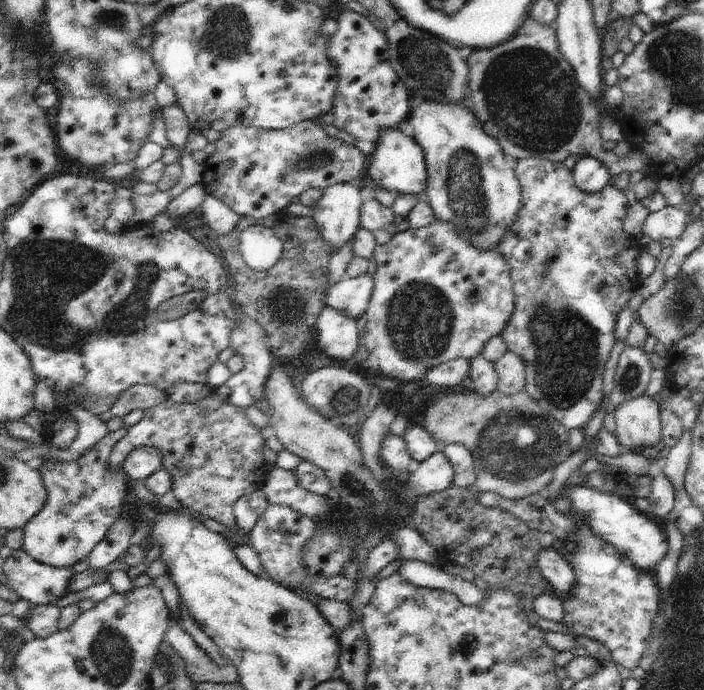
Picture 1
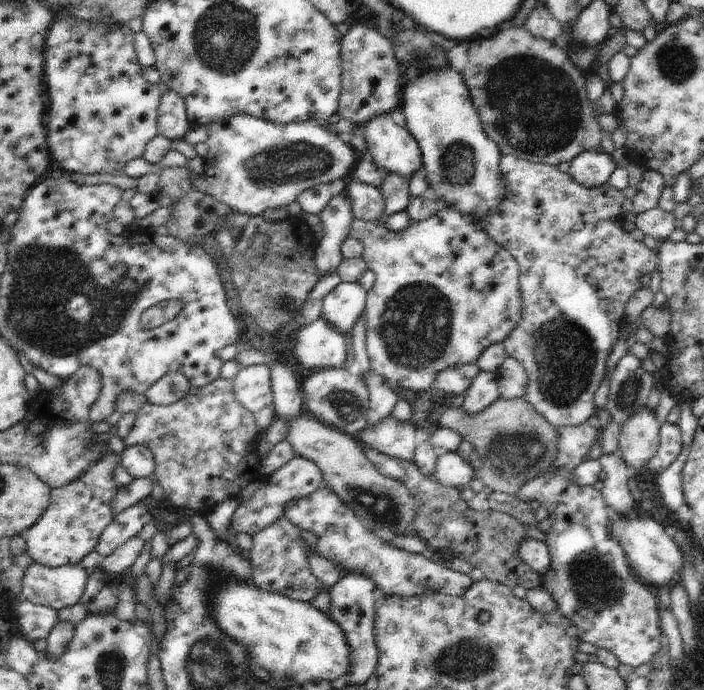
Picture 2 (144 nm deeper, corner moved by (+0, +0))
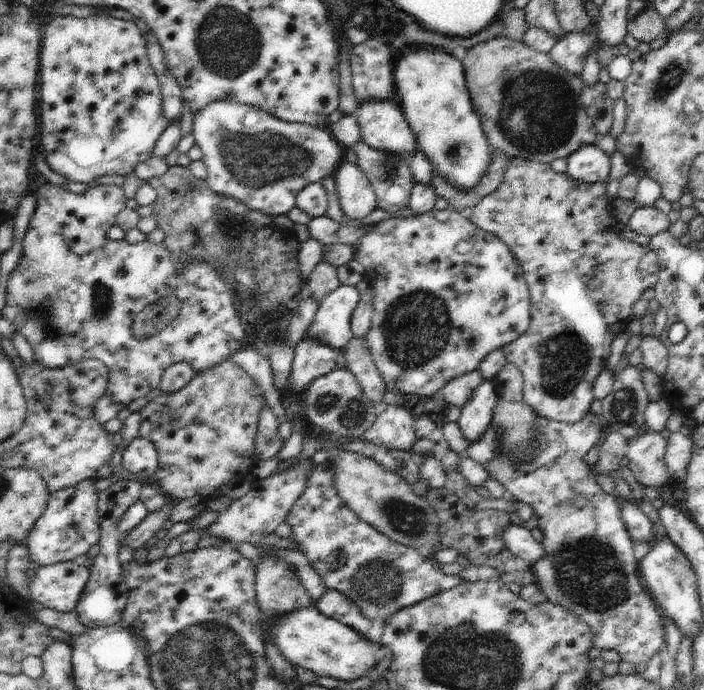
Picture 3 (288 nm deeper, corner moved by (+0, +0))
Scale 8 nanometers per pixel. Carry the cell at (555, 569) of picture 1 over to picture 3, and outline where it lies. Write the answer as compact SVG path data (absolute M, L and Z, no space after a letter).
M511 524L511 526L503 532L503 542L505 542L505 546L507 546L515 556L519 556L521 560L525 560L529 566L535 564L535 562L543 556L543 552L545 552L543 544L535 542L535 540L531 538L529 530L523 528L523 526L517 526L517 524Z

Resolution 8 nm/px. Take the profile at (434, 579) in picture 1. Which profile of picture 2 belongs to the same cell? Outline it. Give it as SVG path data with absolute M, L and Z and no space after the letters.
M325 484L315 490L313 494L291 500L291 504L285 506L283 516L297 524L301 530L309 530L319 536L315 544L317 556L323 556L327 560L333 560L337 566L341 566L341 576L345 574L363 574L371 578L375 586L375 600L385 598L411 598L411 596L431 596L431 594L445 594L445 596L463 596L473 580L471 576L453 572L437 562L431 562L425 556L409 554L405 550L399 550L379 538L375 538L363 522L353 514L353 510L343 504L337 494L333 494Z

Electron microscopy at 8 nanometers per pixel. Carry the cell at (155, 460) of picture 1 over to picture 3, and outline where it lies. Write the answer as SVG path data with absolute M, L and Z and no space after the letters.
M135 438L123 452L119 470L123 470L125 474L139 474L143 480L151 480L157 466L159 466L159 454L153 442Z

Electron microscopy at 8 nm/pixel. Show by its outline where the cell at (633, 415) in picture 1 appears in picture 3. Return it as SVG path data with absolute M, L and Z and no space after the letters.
M645 430L641 436L637 432L631 440L627 440L625 468L631 470L631 474L639 484L643 484L643 488L653 486L659 492L659 488L669 480L671 474L663 464L665 446L667 440L661 438L657 432L649 432L649 430Z

